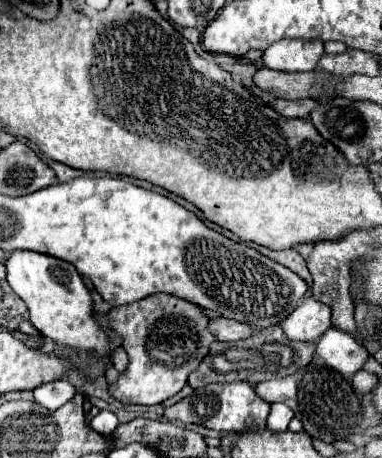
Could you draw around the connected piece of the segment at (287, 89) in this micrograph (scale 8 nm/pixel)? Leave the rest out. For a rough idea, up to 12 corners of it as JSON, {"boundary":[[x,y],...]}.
{"boundary":[[261,67],[253,83],[281,99],[319,99],[311,95],[309,73]]}

